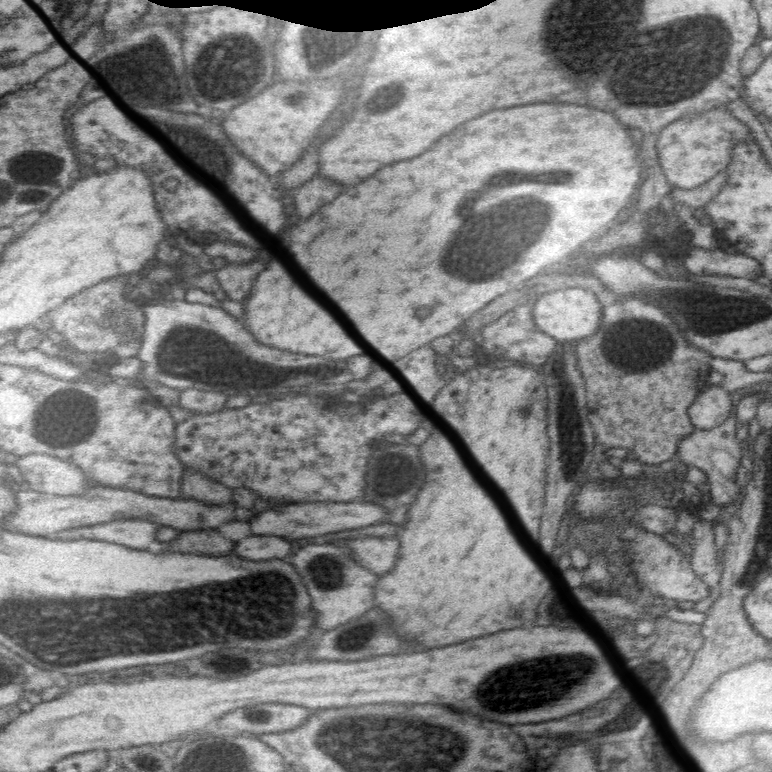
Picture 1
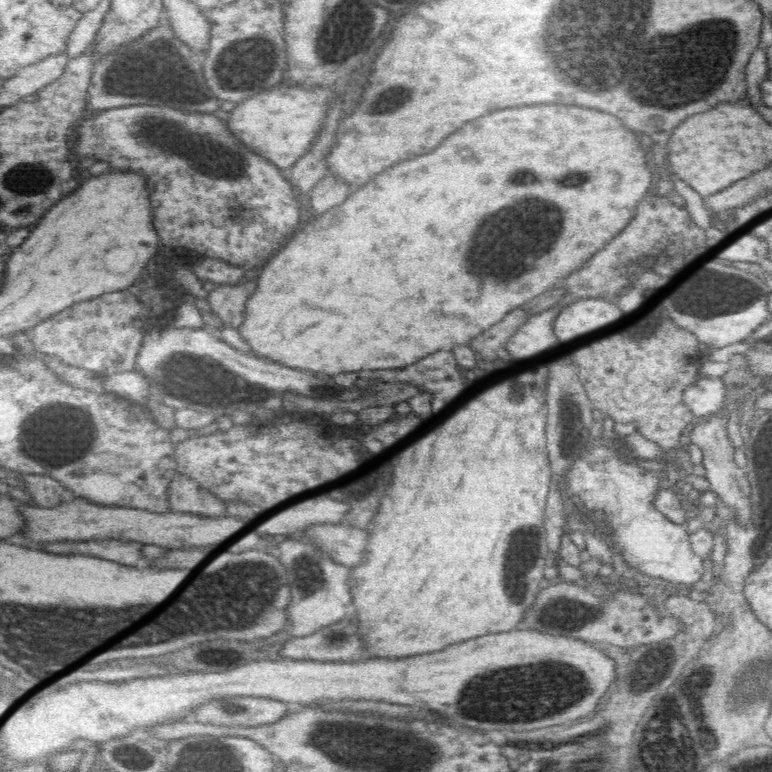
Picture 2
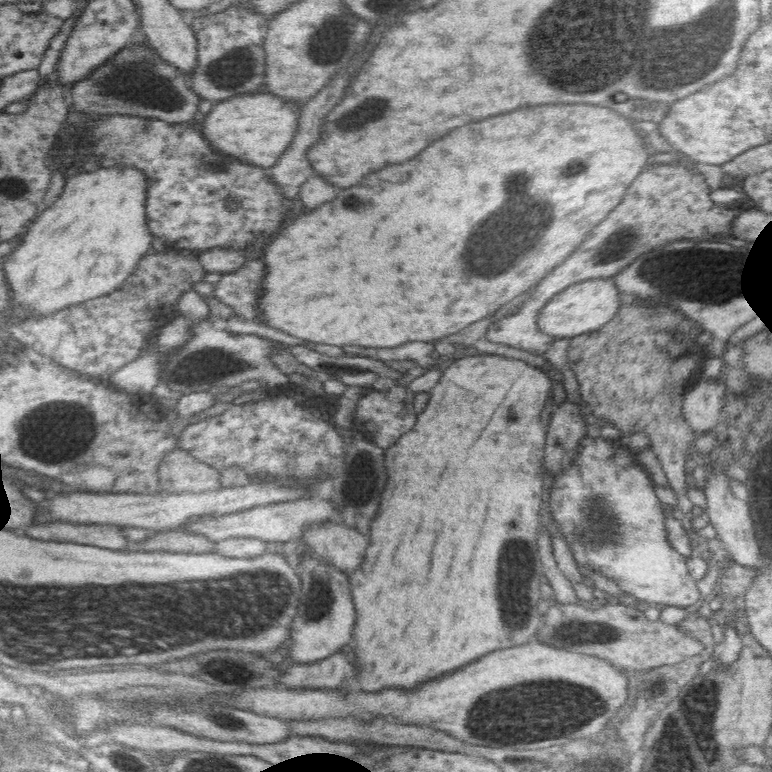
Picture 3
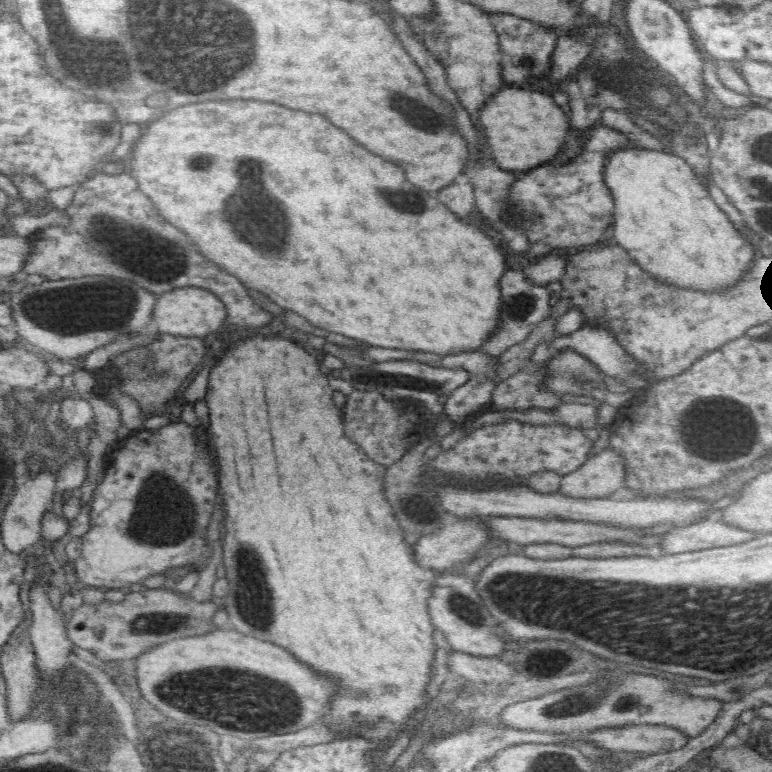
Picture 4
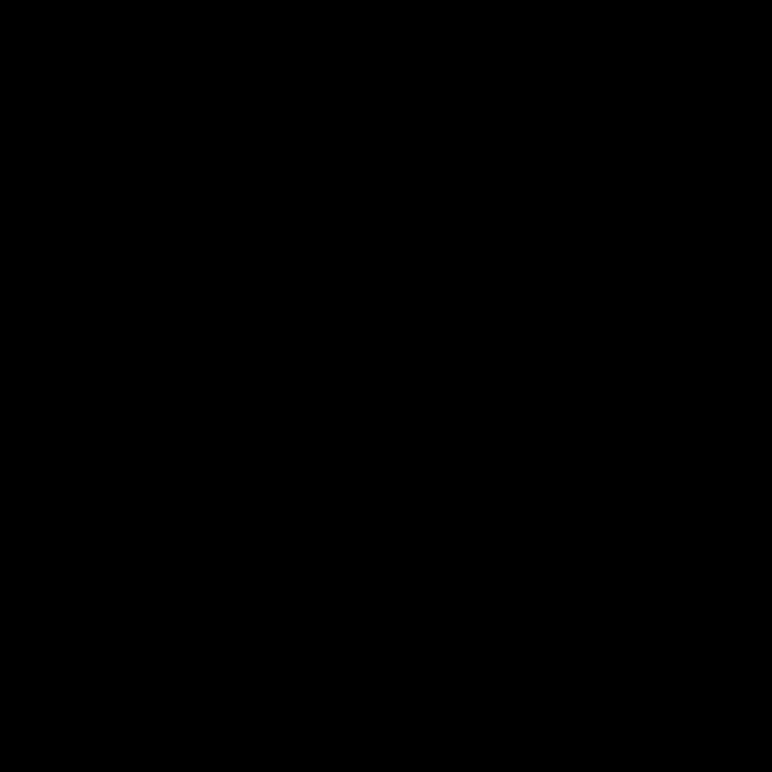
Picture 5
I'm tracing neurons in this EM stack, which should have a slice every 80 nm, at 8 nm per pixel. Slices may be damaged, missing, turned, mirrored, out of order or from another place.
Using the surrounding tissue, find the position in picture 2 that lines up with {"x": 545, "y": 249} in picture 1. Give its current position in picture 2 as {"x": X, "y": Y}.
{"x": 561, "y": 256}

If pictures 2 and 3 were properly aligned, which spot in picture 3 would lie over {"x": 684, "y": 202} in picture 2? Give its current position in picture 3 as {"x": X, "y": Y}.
{"x": 683, "y": 171}

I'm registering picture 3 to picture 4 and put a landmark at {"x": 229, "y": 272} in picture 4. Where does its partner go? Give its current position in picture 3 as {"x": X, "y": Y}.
{"x": 538, "y": 281}

